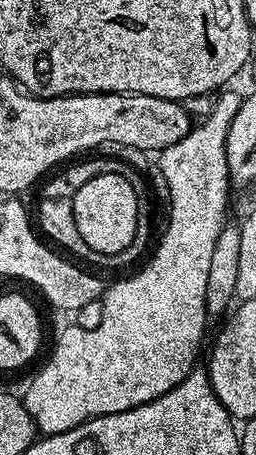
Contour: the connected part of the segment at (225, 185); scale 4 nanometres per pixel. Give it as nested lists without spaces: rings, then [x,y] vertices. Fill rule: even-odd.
[[[218,95],[216,109],[207,119],[191,126],[190,132],[176,145],[168,145],[156,161],[168,181],[170,198],[170,220],[166,232],[150,260],[145,260],[146,268],[105,288],[101,298],[104,317],[96,329],[80,329],[69,325],[58,335],[54,349],[38,376],[30,383],[24,394],[28,413],[34,418],[35,428],[43,436],[64,433],[85,419],[95,419],[101,415],[111,415],[144,405],[180,385],[190,371],[195,370],[198,350],[202,347],[202,334],[206,331],[206,286],[208,285],[208,265],[212,262],[212,249],[216,249],[216,237],[227,226],[226,206],[230,203],[230,170],[226,160],[226,134],[232,117],[236,117],[239,96]]]

